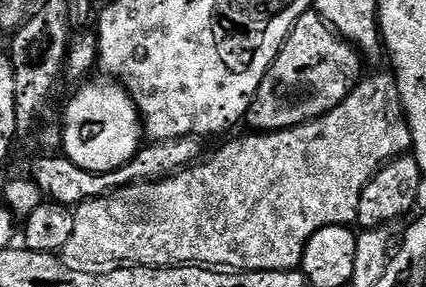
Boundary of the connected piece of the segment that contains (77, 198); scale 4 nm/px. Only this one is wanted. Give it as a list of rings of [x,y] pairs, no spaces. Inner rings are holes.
[[[189,135],[179,139],[159,139],[149,145],[138,148],[138,152],[123,165],[111,171],[89,171],[80,169],[65,154],[54,153],[51,159],[42,159],[34,167],[32,178],[35,185],[41,189],[47,200],[59,203],[61,207],[76,208],[89,199],[99,199],[121,187],[133,183],[153,183],[156,179],[166,179],[185,167],[193,167],[203,158],[201,138]]]

